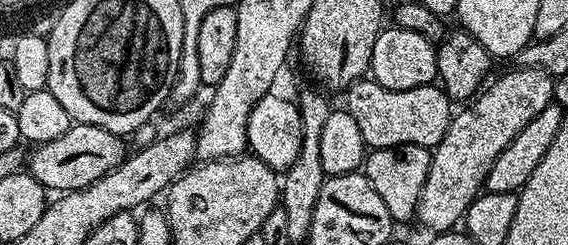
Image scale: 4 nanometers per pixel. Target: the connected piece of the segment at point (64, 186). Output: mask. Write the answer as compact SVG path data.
M70 123L67 134L46 144L38 144L32 149L27 160L27 171L47 190L54 193L77 192L103 178L111 170L119 167L127 155L126 141L114 132L103 130L90 124Z

